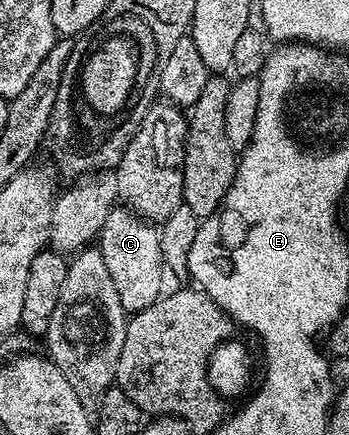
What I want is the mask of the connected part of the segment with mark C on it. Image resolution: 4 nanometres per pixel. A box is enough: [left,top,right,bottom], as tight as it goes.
[95,206,167,313]

